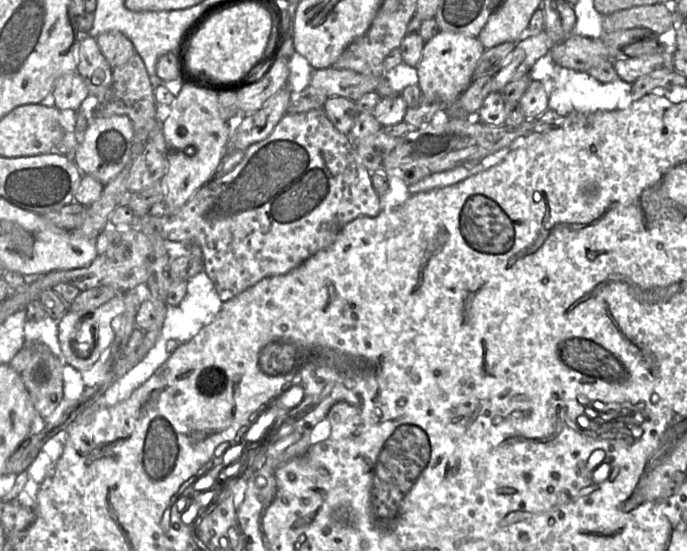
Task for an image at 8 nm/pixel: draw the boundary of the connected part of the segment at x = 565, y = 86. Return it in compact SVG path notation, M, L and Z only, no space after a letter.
M549 53L536 61L528 75L531 80L543 83L548 96L548 109L560 115L571 112L591 114L597 111L613 111L633 102L632 84L619 77L610 83L601 83L587 72L558 65Z

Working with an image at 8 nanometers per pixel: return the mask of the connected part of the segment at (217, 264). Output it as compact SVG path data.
M323 108L302 113L285 113L273 131L264 140L251 144L244 153L244 158L228 173L218 173L212 180L199 188L188 202L179 210L167 212L155 219L155 226L162 238L170 242L194 241L203 253L204 272L213 282L223 302L233 299L244 290L255 285L263 278L286 274L320 250L333 244L342 228L359 216L375 217L380 212L379 195L371 182L371 172L367 170L346 134L339 132Z

